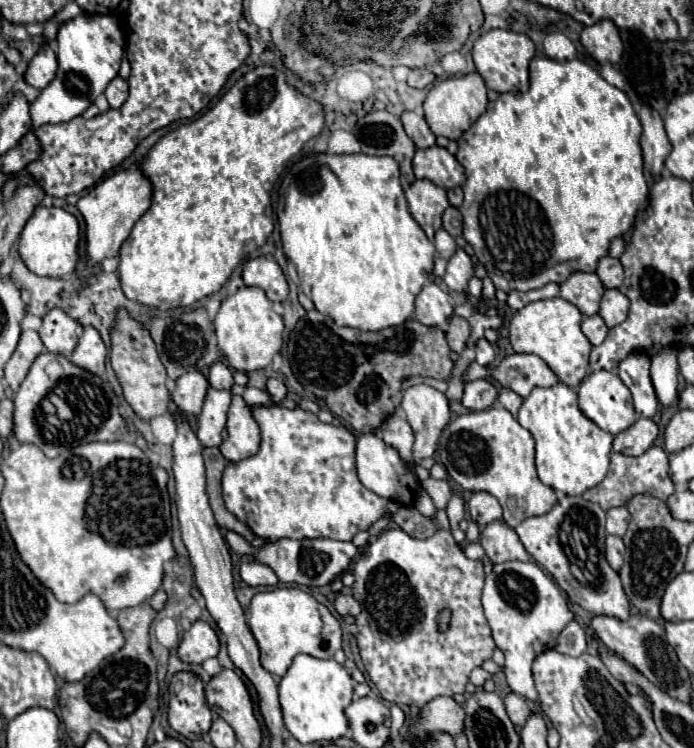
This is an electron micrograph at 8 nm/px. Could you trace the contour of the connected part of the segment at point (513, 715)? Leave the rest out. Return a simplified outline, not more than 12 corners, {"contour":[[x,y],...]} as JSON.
{"contour":[[519,694],[505,696],[511,722],[521,732],[531,714],[527,700]]}

